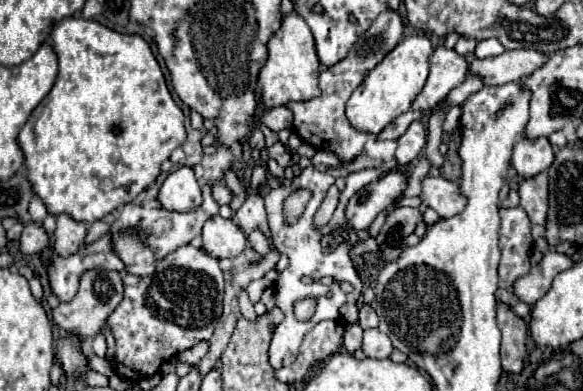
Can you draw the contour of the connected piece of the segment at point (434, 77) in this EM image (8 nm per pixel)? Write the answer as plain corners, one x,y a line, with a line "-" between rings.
437,46
429,62
431,62
429,78
423,90
419,92
419,96
415,98
415,102
411,104
413,110
421,110
421,112
439,106
445,100
445,96
455,86
459,86
469,74
467,58
457,54
453,48

